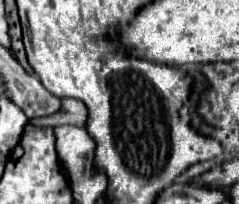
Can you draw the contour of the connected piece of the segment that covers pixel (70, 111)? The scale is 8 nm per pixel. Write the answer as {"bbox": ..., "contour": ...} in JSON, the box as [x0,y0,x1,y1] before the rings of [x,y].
{"bbox":[31,98,87,126],"contour":[[[63,98],[61,104],[63,104],[61,112],[58,112],[55,116],[39,118],[39,120],[35,118],[31,122],[35,122],[35,126],[39,126],[39,124],[43,124],[43,126],[85,126],[87,124],[87,106],[83,106],[83,102],[79,102],[75,98]]]}

